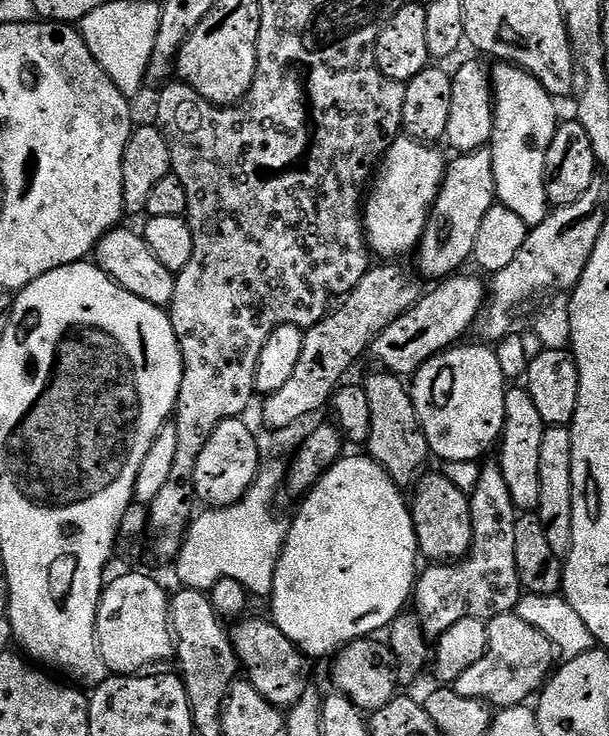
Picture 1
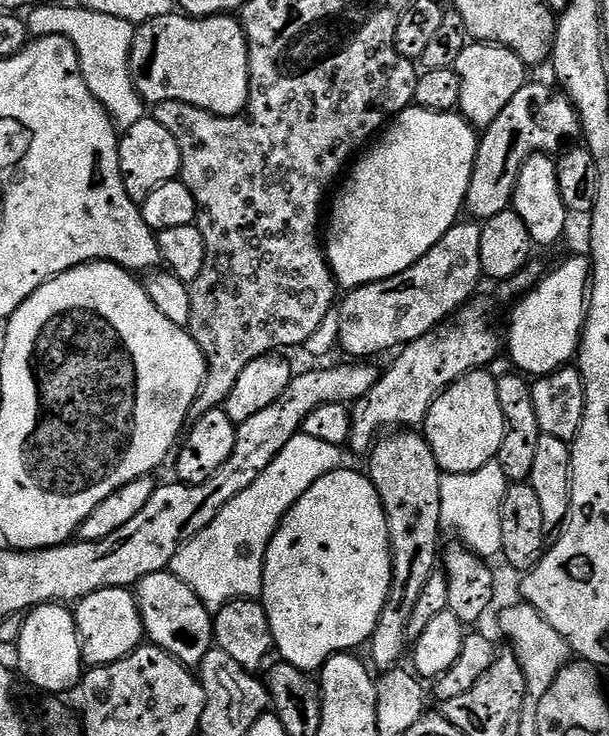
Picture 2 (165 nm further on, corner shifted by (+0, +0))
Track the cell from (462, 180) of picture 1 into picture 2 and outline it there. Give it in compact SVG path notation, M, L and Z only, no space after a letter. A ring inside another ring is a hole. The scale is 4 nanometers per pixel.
M535 82L525 84L518 94L514 94L514 98L510 98L506 110L494 118L489 128L483 129L478 140L470 186L464 199L467 215L472 215L469 217L473 221L483 222L494 218L494 214L509 211L516 179L531 156L559 153L572 142L567 140L580 136L580 120L572 103L563 91L552 88Z

